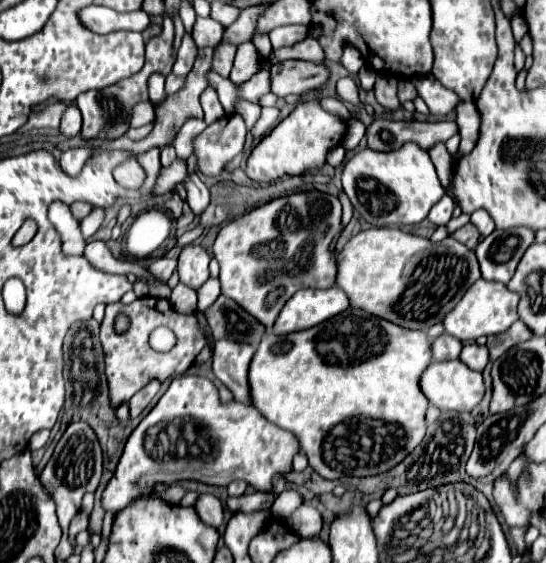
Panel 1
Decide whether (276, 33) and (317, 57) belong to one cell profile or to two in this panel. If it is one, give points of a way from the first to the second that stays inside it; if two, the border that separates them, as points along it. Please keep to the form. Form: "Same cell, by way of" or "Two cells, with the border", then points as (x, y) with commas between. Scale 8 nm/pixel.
Two cells, with the border (273, 50), (279, 50), (279, 48), (293, 46), (293, 44), (301, 42), (301, 40), (304, 40), (309, 35)

